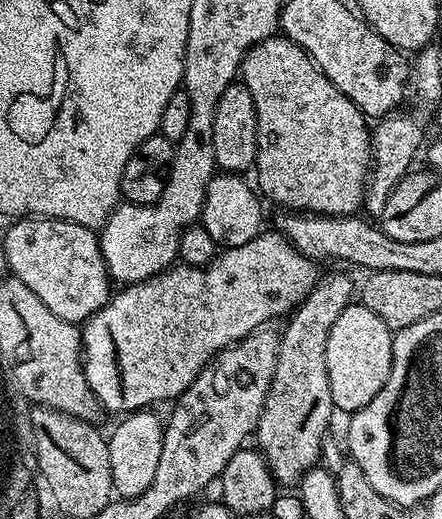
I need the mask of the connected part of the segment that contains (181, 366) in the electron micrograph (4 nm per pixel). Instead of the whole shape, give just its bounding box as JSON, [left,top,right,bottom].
[82,230,318,413]

